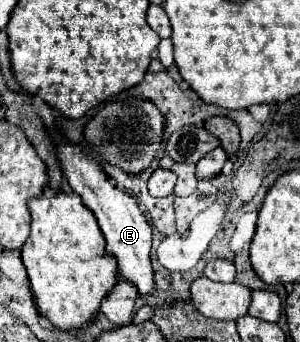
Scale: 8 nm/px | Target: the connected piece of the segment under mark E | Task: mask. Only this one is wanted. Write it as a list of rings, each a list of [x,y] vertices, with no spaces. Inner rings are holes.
[[[61,139],[61,145],[57,145],[55,151],[57,151],[57,157],[61,161],[63,173],[67,175],[71,189],[77,195],[81,195],[83,203],[95,213],[99,227],[107,241],[107,251],[111,255],[115,255],[115,259],[117,259],[119,275],[123,279],[127,279],[131,285],[135,285],[141,295],[151,295],[155,291],[153,265],[151,265],[151,257],[149,257],[153,229],[151,229],[151,223],[147,221],[147,217],[141,213],[137,201],[131,195],[113,187],[111,181],[107,179],[107,175],[103,173],[103,169],[99,167],[99,161],[93,159],[91,155],[85,155],[85,151],[79,145],[73,145],[73,143]]]

